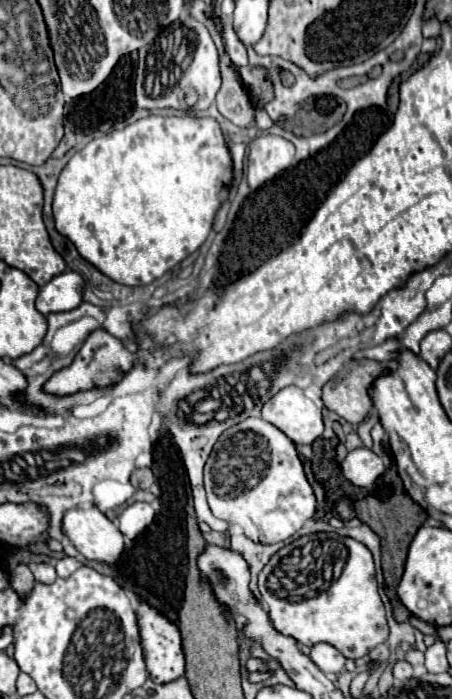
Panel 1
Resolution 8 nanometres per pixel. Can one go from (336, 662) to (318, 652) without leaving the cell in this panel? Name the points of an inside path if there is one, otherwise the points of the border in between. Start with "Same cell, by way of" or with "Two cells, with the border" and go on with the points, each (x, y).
Same cell, by way of (326, 662)

